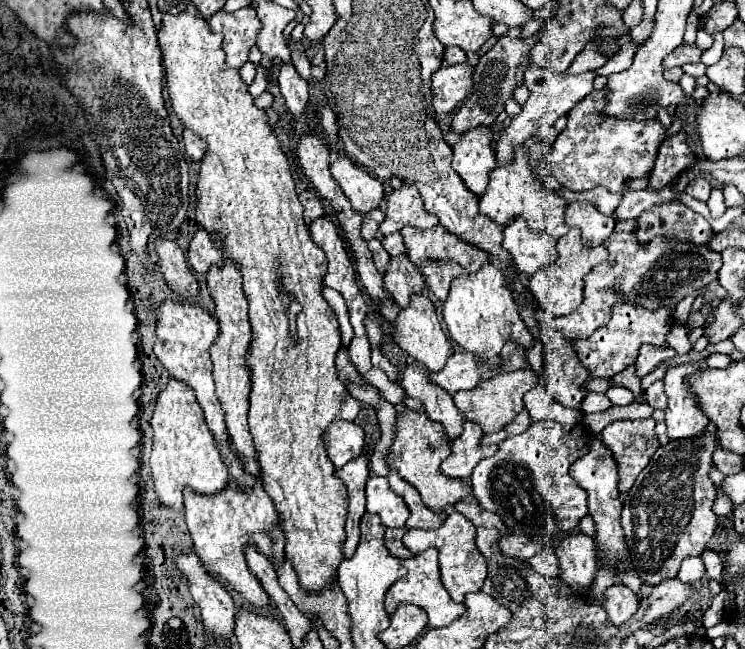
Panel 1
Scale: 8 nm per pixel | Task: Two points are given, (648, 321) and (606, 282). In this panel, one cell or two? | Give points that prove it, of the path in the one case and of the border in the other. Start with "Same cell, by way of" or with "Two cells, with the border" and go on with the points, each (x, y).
Two cells, with the border (608, 322), (612, 319), (614, 306), (620, 304), (622, 300), (629, 301), (631, 305), (643, 307), (643, 309), (651, 311), (671, 306)

